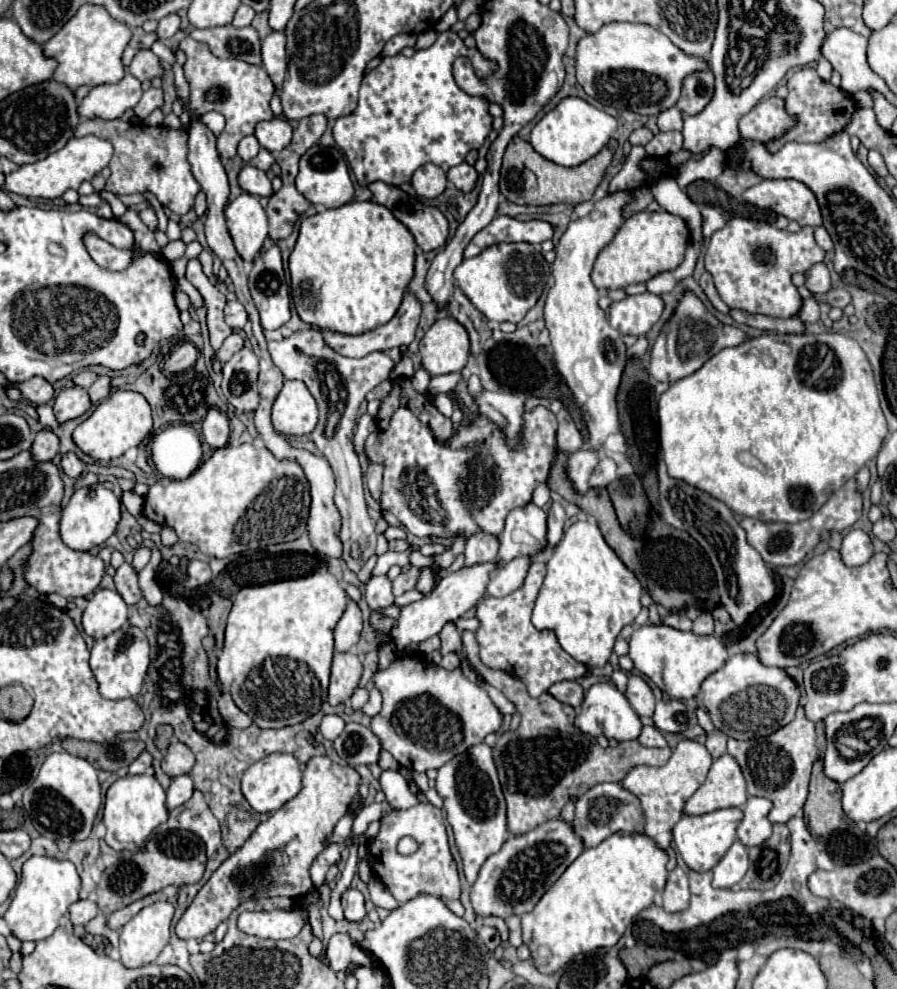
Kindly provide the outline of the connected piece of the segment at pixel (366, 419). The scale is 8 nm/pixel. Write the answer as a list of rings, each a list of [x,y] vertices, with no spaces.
[[[362,415],[360,417],[360,421],[358,421],[358,427],[356,427],[356,435],[354,435],[354,439],[364,439],[366,441],[366,437],[372,433],[376,429],[376,419],[372,417],[372,415]]]

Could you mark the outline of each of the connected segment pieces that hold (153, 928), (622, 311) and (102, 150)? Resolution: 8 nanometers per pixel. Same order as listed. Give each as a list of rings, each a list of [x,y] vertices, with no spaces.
[[[156,901],[144,907],[120,929],[120,961],[124,967],[142,967],[154,963],[170,939],[174,907],[168,901]]]
[[[630,295],[618,303],[610,305],[608,321],[622,335],[646,335],[652,325],[660,319],[664,311],[664,301],[658,295]]]
[[[86,135],[86,137],[72,137],[68,145],[52,155],[48,155],[42,161],[22,165],[10,175],[6,175],[4,189],[10,193],[18,193],[24,197],[46,197],[46,199],[56,199],[62,197],[66,189],[78,189],[82,181],[92,181],[92,177],[108,167],[108,161],[112,157],[112,143],[104,141],[96,135]]]

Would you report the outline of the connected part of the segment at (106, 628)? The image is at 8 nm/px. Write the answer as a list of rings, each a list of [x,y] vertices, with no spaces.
[[[98,589],[88,601],[88,607],[84,609],[84,615],[82,615],[84,633],[94,639],[102,639],[118,631],[128,621],[126,611],[128,607],[118,595],[118,591]]]

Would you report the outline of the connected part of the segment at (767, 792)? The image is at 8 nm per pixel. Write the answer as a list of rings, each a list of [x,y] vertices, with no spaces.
[[[798,707],[796,719],[786,727],[778,729],[766,739],[752,741],[736,741],[728,739],[728,753],[736,757],[744,779],[748,783],[748,795],[766,797],[774,803],[768,819],[772,823],[786,823],[790,817],[800,812],[808,797],[808,781],[814,763],[818,758],[816,749],[816,733],[814,723],[804,717],[804,709]]]

